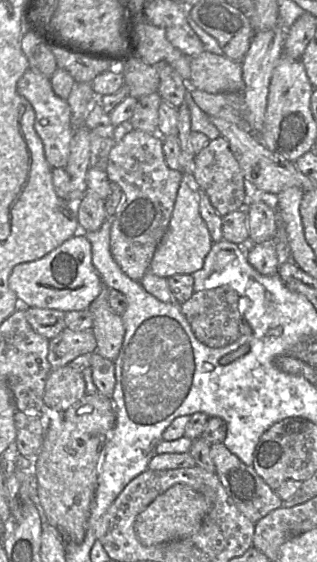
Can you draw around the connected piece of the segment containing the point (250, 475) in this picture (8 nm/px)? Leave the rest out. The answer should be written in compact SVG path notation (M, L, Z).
M223 443L210 446L210 455L215 464L219 480L239 511L252 523L257 523L271 511L282 506L282 500L274 490L256 473L252 466L245 465Z

